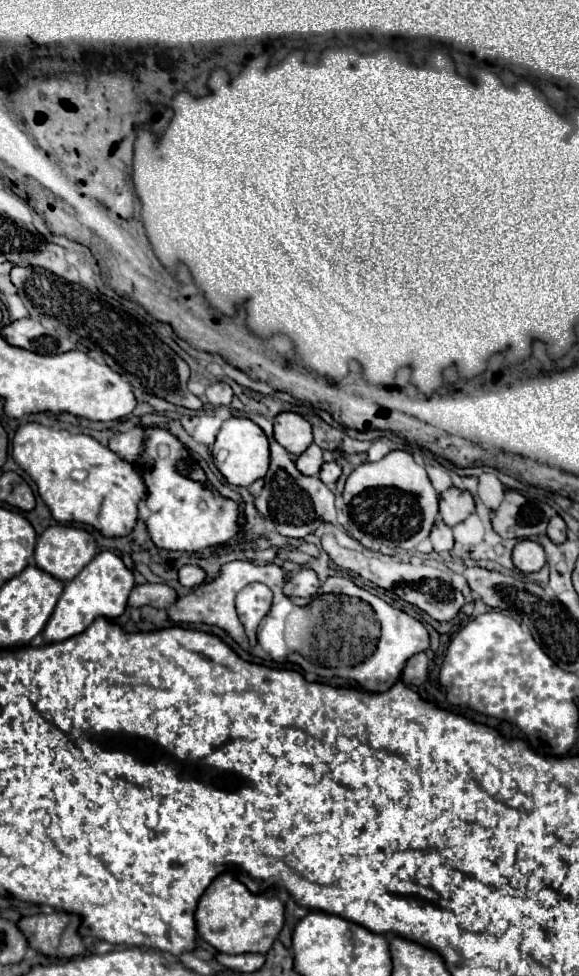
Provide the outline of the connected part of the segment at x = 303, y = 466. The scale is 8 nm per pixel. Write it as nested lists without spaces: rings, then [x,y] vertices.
[[[310,444],[308,450],[304,454],[298,456],[296,460],[296,468],[304,474],[304,476],[318,476],[320,468],[322,468],[324,460],[322,460],[322,450],[316,444]]]

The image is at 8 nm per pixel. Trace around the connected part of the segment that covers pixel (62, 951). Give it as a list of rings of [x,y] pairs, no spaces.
[[[54,912],[54,914],[36,914],[22,918],[18,926],[26,930],[30,946],[38,952],[54,958],[74,958],[86,952],[86,944],[78,934],[80,926],[78,914]]]

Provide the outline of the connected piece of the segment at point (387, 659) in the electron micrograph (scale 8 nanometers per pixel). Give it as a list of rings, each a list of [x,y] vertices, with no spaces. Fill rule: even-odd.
[[[339,574],[338,576],[329,577],[322,585],[320,594],[358,596],[360,600],[364,600],[364,602],[368,602],[372,606],[376,622],[380,622],[380,640],[378,640],[376,652],[366,662],[362,662],[358,666],[350,666],[350,670],[346,672],[346,674],[350,674],[350,680],[358,682],[358,686],[364,692],[386,692],[386,690],[390,690],[400,680],[400,674],[402,674],[408,658],[412,658],[418,652],[424,652],[430,646],[428,632],[426,632],[426,628],[418,620],[414,620],[412,616],[404,614],[402,610],[392,608],[390,604],[386,604],[378,596],[370,594],[368,590],[358,588],[349,576]]]

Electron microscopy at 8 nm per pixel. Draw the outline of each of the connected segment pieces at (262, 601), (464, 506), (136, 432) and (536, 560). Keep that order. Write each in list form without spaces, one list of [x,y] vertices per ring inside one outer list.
[[[254,582],[246,588],[242,588],[236,596],[236,610],[240,616],[240,622],[248,634],[250,646],[256,646],[256,628],[260,620],[268,614],[272,602],[272,592],[268,586],[262,586],[260,582]]]
[[[448,488],[440,494],[440,516],[448,526],[456,526],[474,512],[474,498],[460,488]]]
[[[136,426],[128,432],[116,432],[110,438],[108,448],[112,452],[116,452],[122,460],[134,464],[140,458],[140,454],[144,452],[144,428]]]
[[[522,540],[516,544],[512,560],[520,572],[530,574],[530,572],[538,572],[546,564],[546,552],[542,550],[542,546],[538,542]]]

